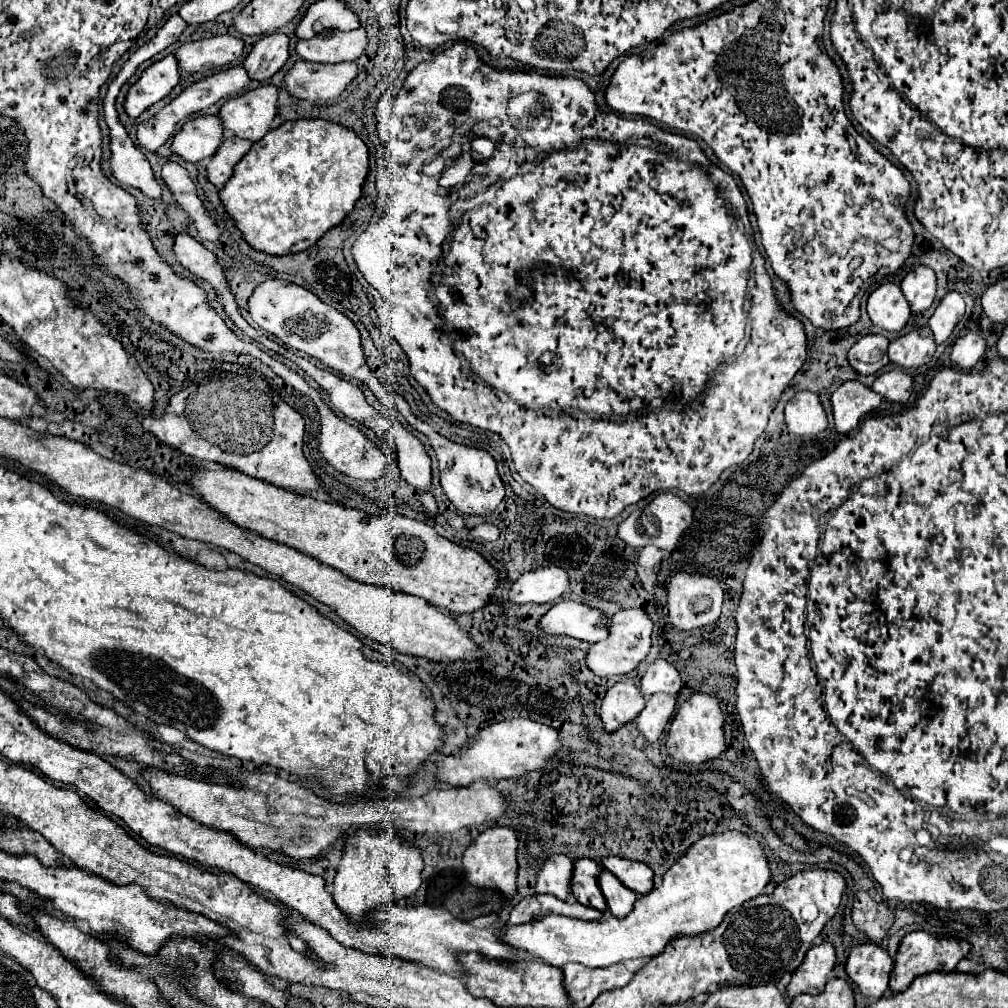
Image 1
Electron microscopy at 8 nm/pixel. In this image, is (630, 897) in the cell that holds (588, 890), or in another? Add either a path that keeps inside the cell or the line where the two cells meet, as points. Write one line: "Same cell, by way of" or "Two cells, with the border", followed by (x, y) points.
Two cells, with the border (602, 869), (597, 878), (597, 884), (607, 903), (607, 912)

